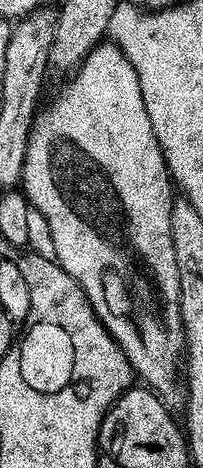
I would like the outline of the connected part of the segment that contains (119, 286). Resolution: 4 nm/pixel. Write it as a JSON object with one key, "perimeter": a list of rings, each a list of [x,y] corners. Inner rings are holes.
{"perimeter":[[[110,41],[100,42],[98,47],[92,48],[87,58],[83,60],[79,70],[70,76],[71,84],[63,87],[55,95],[51,104],[44,106],[36,114],[35,123],[31,127],[31,136],[27,142],[25,165],[23,166],[23,181],[21,190],[27,197],[32,208],[40,211],[47,222],[47,233],[51,236],[51,248],[54,251],[54,260],[60,263],[83,286],[85,297],[90,301],[103,328],[117,341],[119,348],[125,353],[132,372],[139,375],[144,384],[165,406],[172,412],[179,413],[187,405],[187,385],[181,378],[181,368],[184,366],[187,338],[183,332],[183,318],[179,308],[179,274],[177,273],[177,253],[173,253],[173,237],[171,236],[171,205],[173,202],[173,180],[167,169],[167,162],[163,160],[163,151],[159,148],[157,137],[153,133],[153,125],[149,121],[149,113],[145,109],[145,101],[141,97],[141,85],[133,65],[123,56],[120,47]]]}

